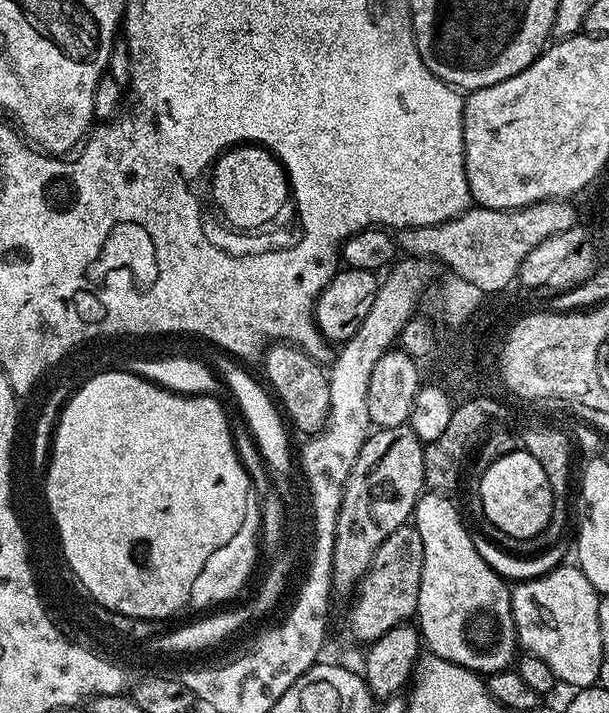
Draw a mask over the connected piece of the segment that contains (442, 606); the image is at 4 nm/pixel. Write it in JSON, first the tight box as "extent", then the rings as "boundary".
{"extent":[414,490,518,674],"boundary":[[[428,490],[416,504],[414,526],[422,538],[422,582],[418,590],[415,619],[420,620],[418,631],[431,655],[454,662],[477,674],[503,672],[513,667],[518,656],[516,627],[512,617],[512,593],[503,576],[483,560],[475,549],[472,532],[460,519],[452,501]]]}

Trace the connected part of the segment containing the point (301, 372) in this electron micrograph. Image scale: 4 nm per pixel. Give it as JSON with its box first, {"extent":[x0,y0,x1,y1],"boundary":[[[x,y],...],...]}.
{"extent":[263,342,330,434],"boundary":[[[276,342],[263,353],[264,376],[272,383],[271,391],[286,417],[287,423],[303,434],[315,434],[328,422],[330,386],[328,372],[301,348]]]}

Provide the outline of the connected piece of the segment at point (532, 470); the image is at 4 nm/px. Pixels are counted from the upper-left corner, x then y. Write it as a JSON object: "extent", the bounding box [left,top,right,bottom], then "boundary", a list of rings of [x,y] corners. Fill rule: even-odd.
{"extent":[480,450,552,539],"boundary":[[[523,450],[497,455],[496,461],[485,470],[484,476],[481,476],[480,496],[486,518],[516,539],[532,538],[550,522],[552,492],[550,482],[546,478],[546,470],[538,466],[538,458]]]}

